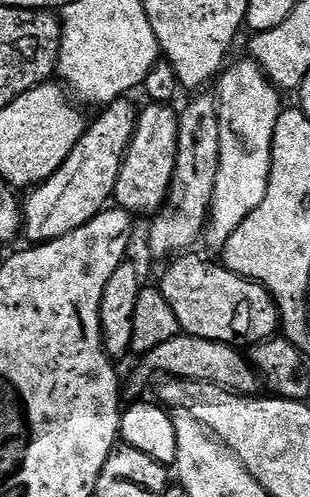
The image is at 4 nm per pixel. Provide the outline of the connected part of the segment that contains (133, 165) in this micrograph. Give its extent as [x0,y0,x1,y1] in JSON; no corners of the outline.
[113,104,178,216]

